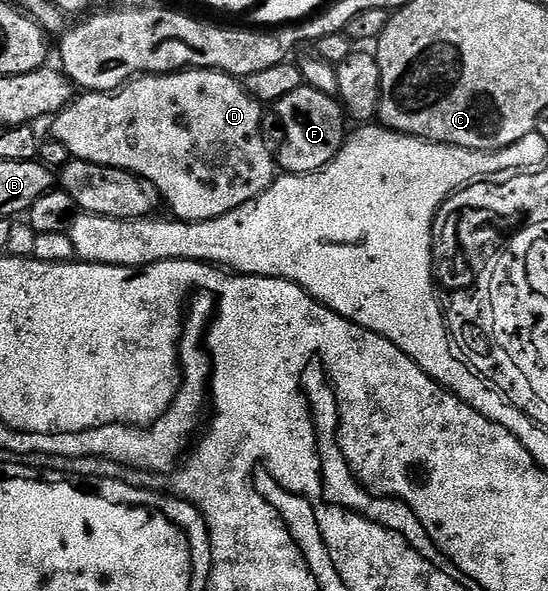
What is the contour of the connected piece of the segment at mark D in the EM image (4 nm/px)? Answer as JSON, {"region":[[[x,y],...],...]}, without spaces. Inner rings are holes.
{"region":[[[184,69],[180,73],[152,73],[139,75],[132,81],[127,81],[120,89],[113,93],[88,93],[83,92],[75,96],[70,104],[65,105],[59,113],[55,113],[49,122],[49,136],[53,140],[64,144],[70,152],[71,158],[79,161],[91,161],[97,165],[107,165],[113,169],[123,169],[142,178],[155,194],[171,209],[173,216],[180,221],[203,221],[216,219],[220,215],[228,215],[228,211],[236,211],[244,203],[256,199],[274,182],[276,176],[276,153],[266,142],[262,134],[262,109],[263,102],[247,91],[245,84],[239,78],[230,76],[229,73],[219,73],[217,69]]]}

